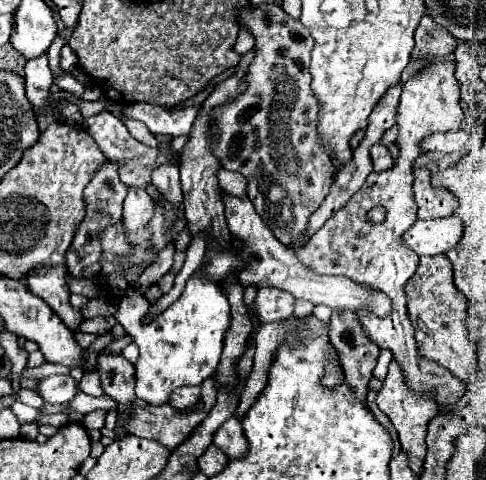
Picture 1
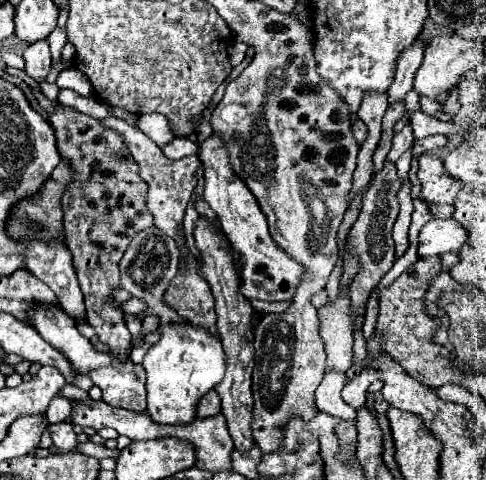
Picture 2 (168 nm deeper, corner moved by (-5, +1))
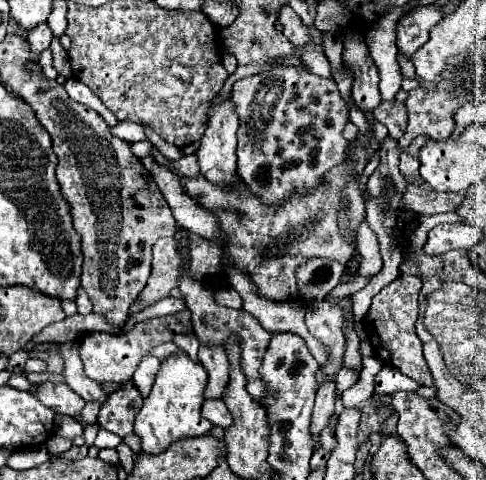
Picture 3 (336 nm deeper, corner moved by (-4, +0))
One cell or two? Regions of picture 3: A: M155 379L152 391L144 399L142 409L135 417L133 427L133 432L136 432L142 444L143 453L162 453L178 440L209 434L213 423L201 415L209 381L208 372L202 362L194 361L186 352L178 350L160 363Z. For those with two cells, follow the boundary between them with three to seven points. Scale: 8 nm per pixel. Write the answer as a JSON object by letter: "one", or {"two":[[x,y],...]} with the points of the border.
{"A":"one"}

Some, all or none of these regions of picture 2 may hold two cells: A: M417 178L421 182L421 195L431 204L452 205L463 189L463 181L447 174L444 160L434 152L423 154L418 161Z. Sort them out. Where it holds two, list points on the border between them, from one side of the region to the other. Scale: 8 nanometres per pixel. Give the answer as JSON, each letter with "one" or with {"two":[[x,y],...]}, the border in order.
{"A":"one"}

